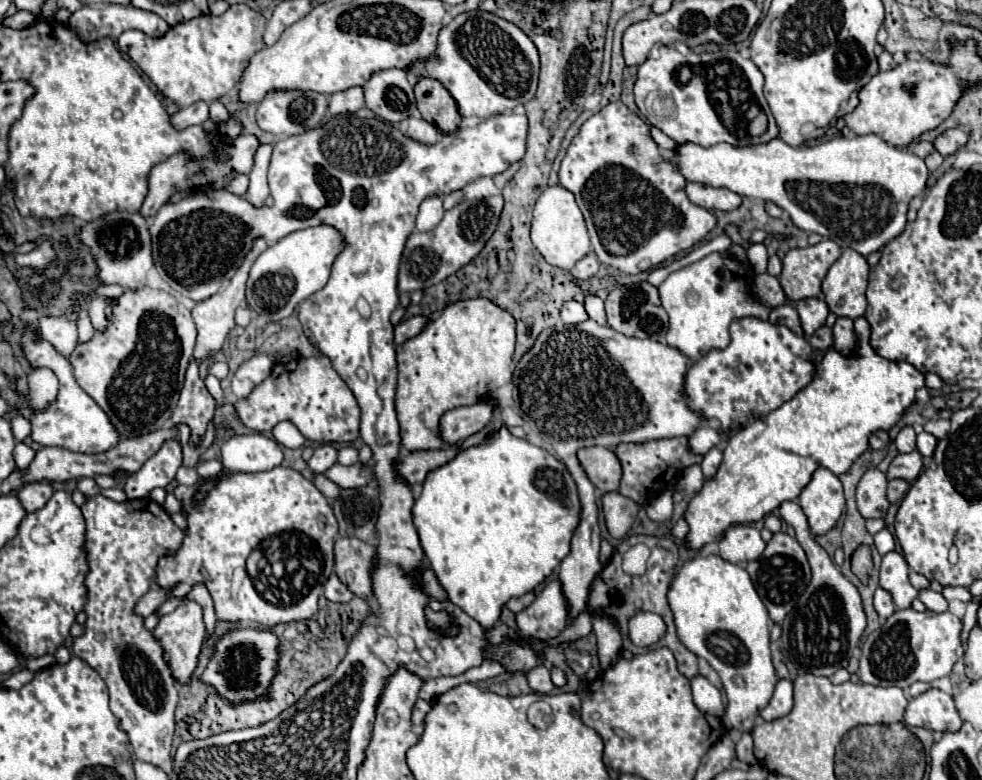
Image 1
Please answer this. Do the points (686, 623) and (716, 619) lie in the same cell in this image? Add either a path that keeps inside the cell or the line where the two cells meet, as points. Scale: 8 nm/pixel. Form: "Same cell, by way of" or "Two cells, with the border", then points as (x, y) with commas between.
Same cell, by way of (701, 621)

